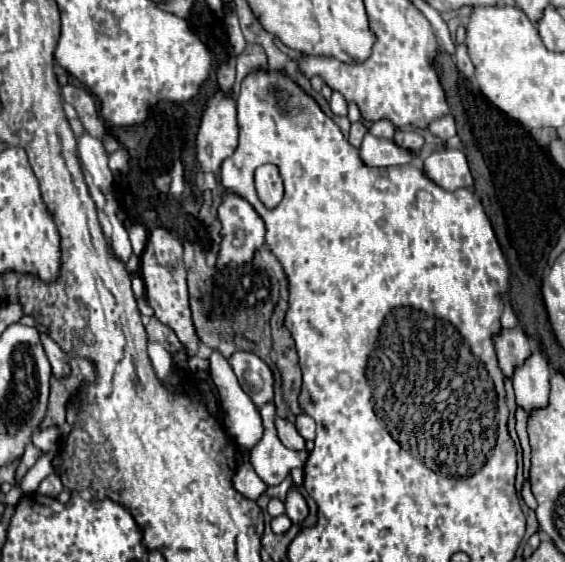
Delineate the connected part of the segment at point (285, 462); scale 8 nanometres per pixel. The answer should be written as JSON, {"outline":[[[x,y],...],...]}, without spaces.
{"outline":[[[273,401],[263,405],[259,409],[259,415],[263,419],[263,437],[251,449],[249,461],[253,469],[257,471],[257,475],[267,485],[279,485],[291,473],[291,469],[305,465],[305,459],[309,453],[291,451],[281,443],[281,439],[277,437],[277,429],[275,429],[277,409]]]}

